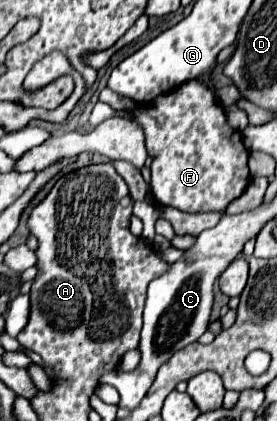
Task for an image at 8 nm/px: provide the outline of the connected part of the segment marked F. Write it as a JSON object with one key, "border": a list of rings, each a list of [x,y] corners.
{"border":[[[189,80],[189,82],[185,82],[183,86],[177,86],[175,90],[167,92],[167,94],[161,94],[161,96],[157,96],[157,98],[151,100],[151,102],[135,102],[135,106],[129,110],[129,116],[131,116],[131,118],[143,128],[143,132],[145,132],[147,152],[149,152],[149,156],[151,156],[151,160],[153,160],[153,162],[151,162],[151,194],[155,196],[155,200],[157,200],[159,204],[175,206],[175,208],[179,208],[179,210],[183,210],[183,212],[225,210],[225,206],[227,206],[233,198],[241,196],[243,190],[247,188],[247,184],[249,184],[249,168],[247,168],[249,152],[247,152],[247,148],[243,146],[243,138],[241,138],[241,144],[239,144],[239,132],[233,130],[233,128],[225,122],[225,112],[223,112],[223,108],[219,106],[219,102],[217,102],[213,90],[211,90],[205,82],[201,82],[201,80]]]}

